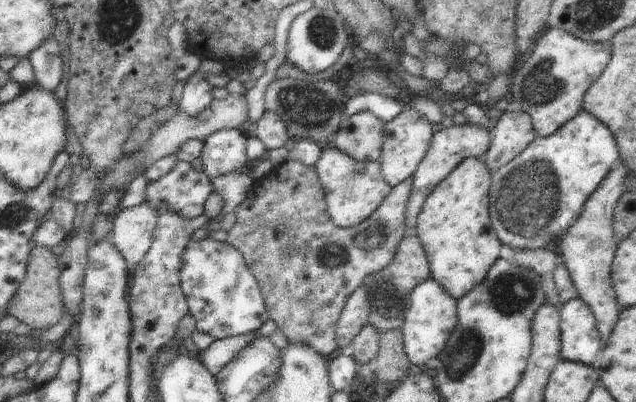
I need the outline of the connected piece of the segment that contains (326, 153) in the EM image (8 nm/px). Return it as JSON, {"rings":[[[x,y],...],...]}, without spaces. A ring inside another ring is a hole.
{"rings":[[[323,146],[321,157],[314,166],[323,186],[327,213],[333,223],[340,228],[352,228],[373,215],[392,188],[381,175],[378,160],[357,161],[339,149]]]}

